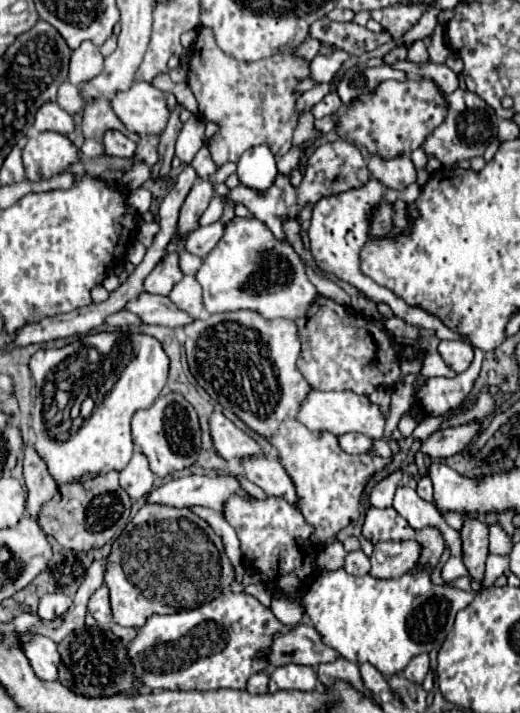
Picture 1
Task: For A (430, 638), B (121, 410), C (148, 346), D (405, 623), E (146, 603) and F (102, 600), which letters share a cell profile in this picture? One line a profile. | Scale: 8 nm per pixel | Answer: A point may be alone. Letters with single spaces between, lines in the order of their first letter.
A D
B C
E
F

